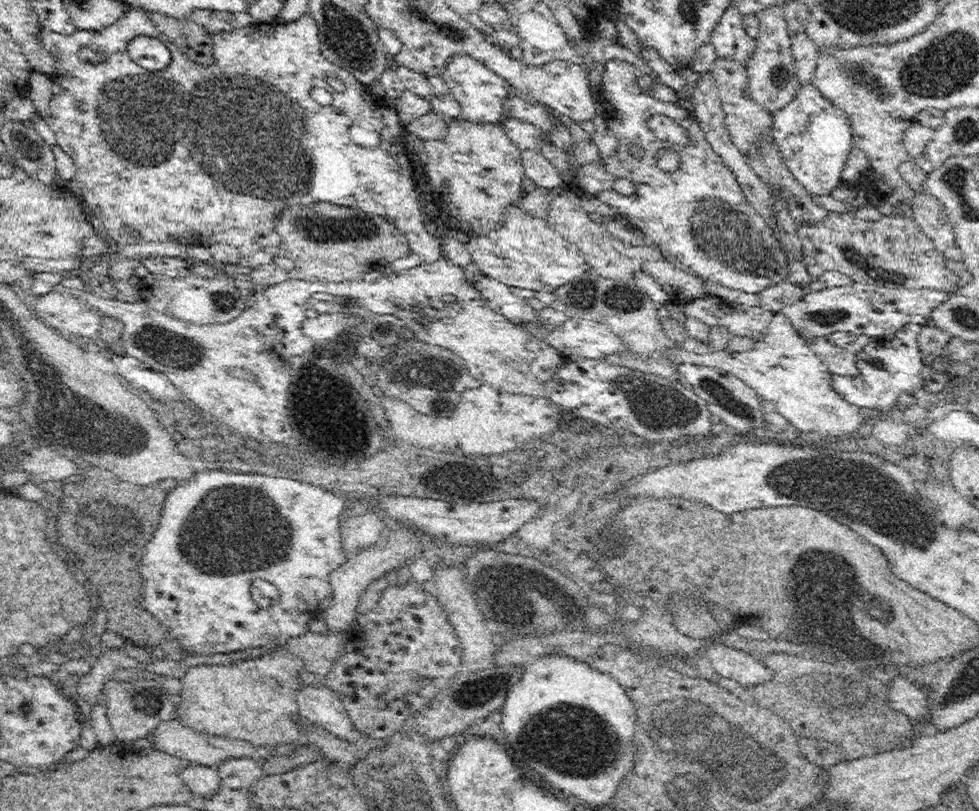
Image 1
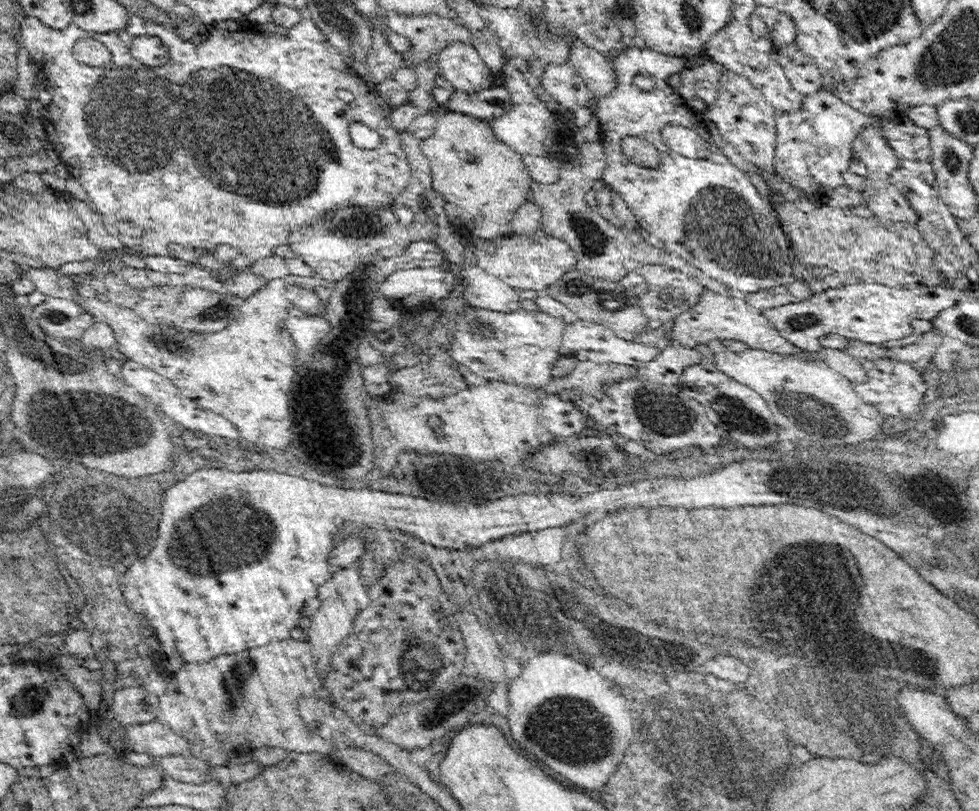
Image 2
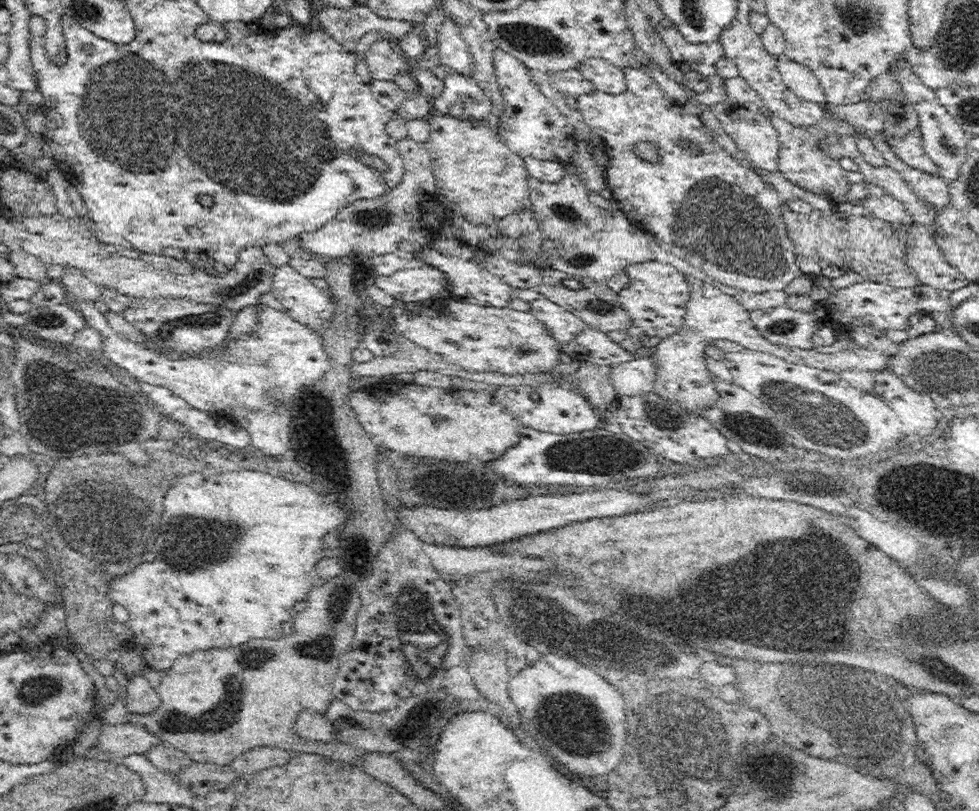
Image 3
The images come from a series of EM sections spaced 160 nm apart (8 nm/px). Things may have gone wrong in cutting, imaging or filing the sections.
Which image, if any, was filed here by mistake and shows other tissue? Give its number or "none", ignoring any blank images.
none

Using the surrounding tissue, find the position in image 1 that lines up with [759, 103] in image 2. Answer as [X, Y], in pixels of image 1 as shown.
[759, 103]

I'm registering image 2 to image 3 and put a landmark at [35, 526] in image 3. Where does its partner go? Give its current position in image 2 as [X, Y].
[35, 526]

